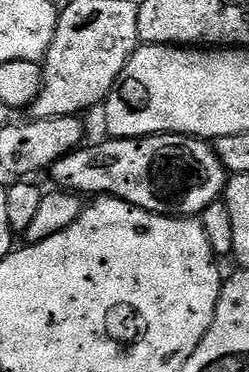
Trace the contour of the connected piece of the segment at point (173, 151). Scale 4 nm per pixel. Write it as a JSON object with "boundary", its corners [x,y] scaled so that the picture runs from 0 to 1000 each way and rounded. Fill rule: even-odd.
{"boundary":[[[610,360],[594,371],[474,371],[402,382],[390,392],[341,387],[309,401],[285,403],[249,430],[233,430],[205,452],[201,476],[225,487],[221,497],[245,511],[301,516],[325,527],[430,527],[470,532],[494,543],[518,543],[554,565],[582,565],[606,575],[659,575],[675,586],[787,586],[843,548],[888,540],[908,487],[908,460],[896,441],[876,430],[863,401],[823,374],[763,371],[751,360]]]}

